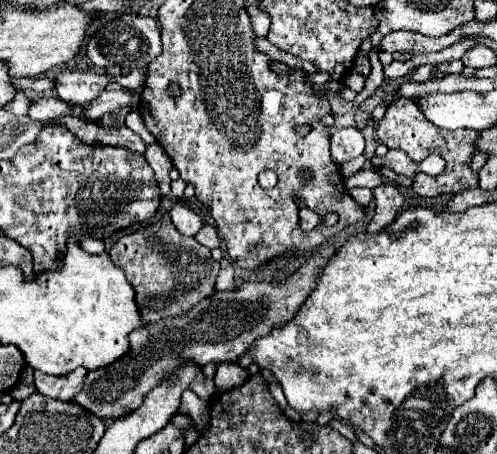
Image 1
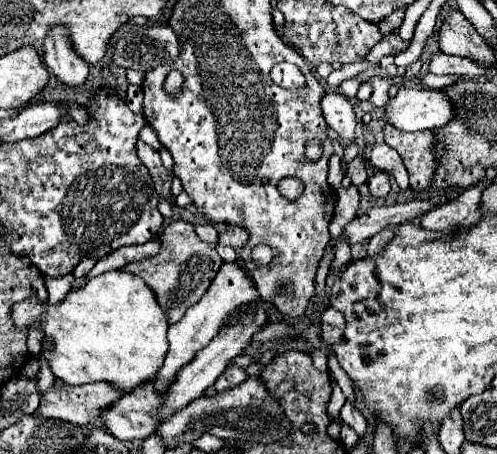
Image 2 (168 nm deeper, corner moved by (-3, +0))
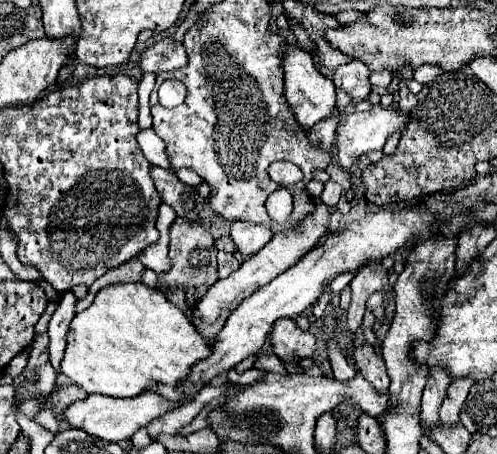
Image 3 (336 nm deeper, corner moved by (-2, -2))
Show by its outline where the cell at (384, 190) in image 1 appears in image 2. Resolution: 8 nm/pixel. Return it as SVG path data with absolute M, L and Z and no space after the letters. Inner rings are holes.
M383 230L379 234L375 234L371 240L369 240L369 246L367 246L367 258L373 258L377 256L385 246L387 242L393 238L393 232L391 230Z

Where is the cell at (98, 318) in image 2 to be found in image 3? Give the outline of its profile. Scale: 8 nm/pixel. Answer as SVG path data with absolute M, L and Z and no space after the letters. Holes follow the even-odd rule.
M142 282L112 284L102 288L94 302L70 322L66 334L66 354L60 362L60 372L68 376L76 386L84 388L88 394L104 394L116 398L132 398L148 388L156 388L168 400L178 400L176 382L184 380L190 366L210 354L210 346L200 338L190 318L180 312L172 302L166 300L156 288L148 288Z

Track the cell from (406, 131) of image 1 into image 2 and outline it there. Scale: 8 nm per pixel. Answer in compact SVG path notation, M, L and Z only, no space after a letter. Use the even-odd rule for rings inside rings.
M385 126L385 144L395 148L403 158L403 164L409 172L409 184L413 192L421 192L429 188L431 174L435 172L435 156L433 156L433 132L413 132L405 134L395 130L393 126Z

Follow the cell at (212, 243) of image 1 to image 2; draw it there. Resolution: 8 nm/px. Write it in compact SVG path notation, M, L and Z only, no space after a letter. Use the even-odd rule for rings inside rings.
M227 226L227 228L219 234L219 244L233 246L235 250L241 250L247 242L249 242L249 234L247 234L247 230L243 230L241 226Z

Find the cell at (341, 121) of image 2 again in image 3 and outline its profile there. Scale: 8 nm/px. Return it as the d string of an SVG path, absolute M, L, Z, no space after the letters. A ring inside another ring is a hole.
M288 44L288 52L284 58L284 74L286 74L286 100L294 108L294 114L298 122L306 128L306 122L318 122L330 116L330 112L336 106L336 94L334 94L334 84L330 78L322 76L318 68L312 62L312 56L298 48Z

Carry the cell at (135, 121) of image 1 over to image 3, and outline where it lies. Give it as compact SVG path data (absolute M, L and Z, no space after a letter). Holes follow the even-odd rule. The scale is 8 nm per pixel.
M142 128L138 132L138 144L140 144L142 154L150 160L150 164L156 164L166 170L170 168L166 150L164 150L164 142L156 136L156 132L152 132L152 128Z

